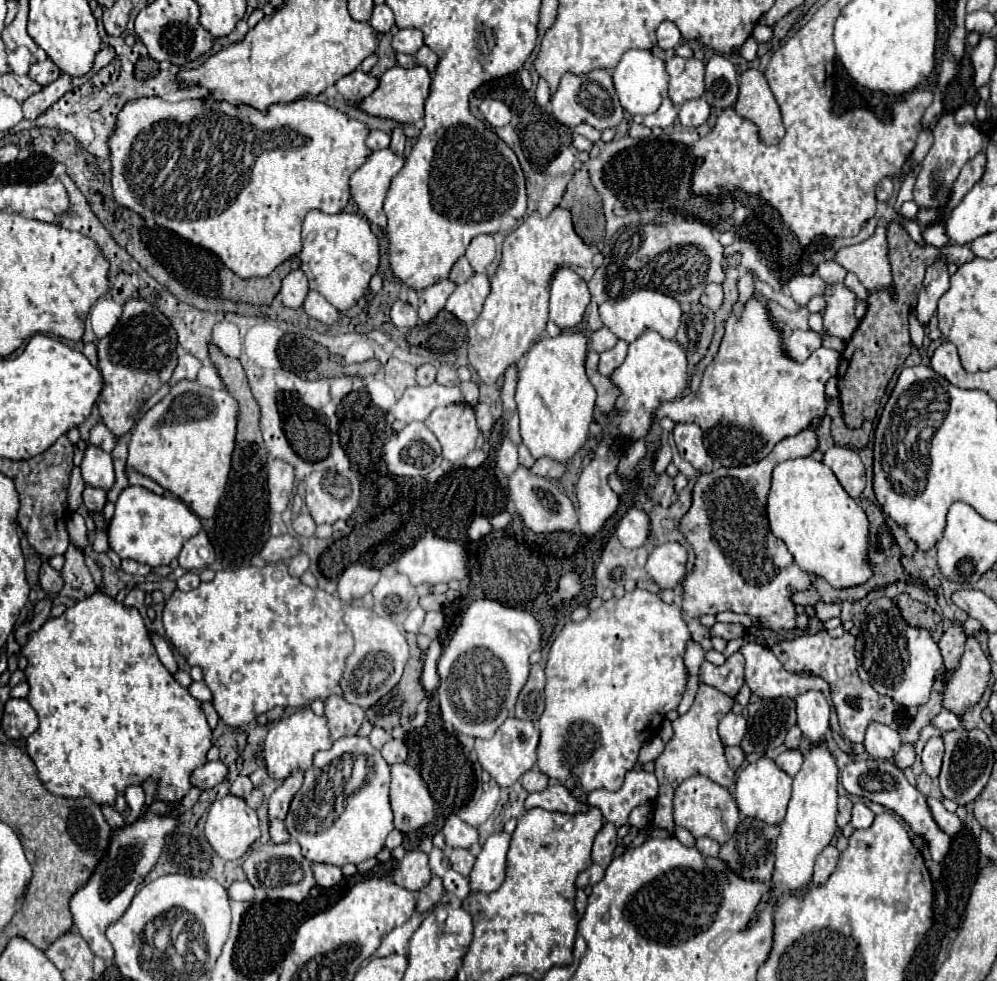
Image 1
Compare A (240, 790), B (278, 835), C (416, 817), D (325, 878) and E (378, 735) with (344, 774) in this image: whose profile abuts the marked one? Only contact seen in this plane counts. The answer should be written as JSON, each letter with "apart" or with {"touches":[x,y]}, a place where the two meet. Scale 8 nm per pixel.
{"A":"apart","B":{"touches":[286,828]},"C":{"touches":[393,817]},"D":{"touches":[327,863]},"E":{"touches":[372,744]}}

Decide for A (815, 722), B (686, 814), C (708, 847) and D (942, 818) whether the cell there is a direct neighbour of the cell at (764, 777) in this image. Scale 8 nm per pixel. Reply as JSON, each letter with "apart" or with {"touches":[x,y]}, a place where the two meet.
{"A":"apart","B":{"touches":[737,805]},"C":"apart","D":"apart"}

